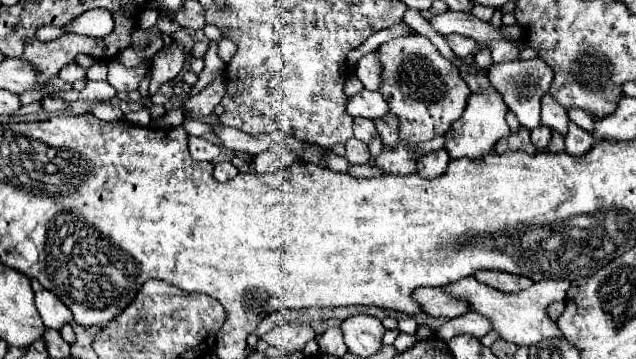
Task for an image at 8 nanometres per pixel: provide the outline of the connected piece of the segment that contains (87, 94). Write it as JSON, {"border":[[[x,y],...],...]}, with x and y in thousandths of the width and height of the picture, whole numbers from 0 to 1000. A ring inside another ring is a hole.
{"border":[[[138,223],[132,251],[107,251],[107,256],[91,256],[85,262],[85,273],[97,273],[97,279],[138,279],[138,284],[170,284],[176,273],[182,273],[182,251],[170,234],[170,228],[145,228]]]}

